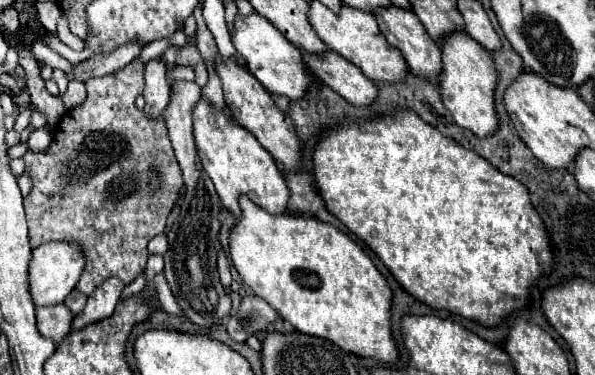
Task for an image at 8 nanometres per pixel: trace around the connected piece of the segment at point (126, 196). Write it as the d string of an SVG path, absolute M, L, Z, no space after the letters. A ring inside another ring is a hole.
M134 59L122 71L90 79L86 83L88 97L82 107L74 107L64 113L62 121L54 131L54 139L46 151L26 151L24 163L26 173L32 177L32 191L24 199L28 231L30 231L30 247L40 247L50 241L74 243L80 247L86 257L84 273L76 285L76 291L86 297L92 295L104 279L118 277L124 285L130 285L146 267L148 259L148 241L164 233L166 219L174 207L180 187L184 185L178 161L174 157L168 129L160 121L148 119L136 105L134 99L144 89L144 65L140 59ZM154 167L162 175L162 187L158 193L148 193L146 171Z

